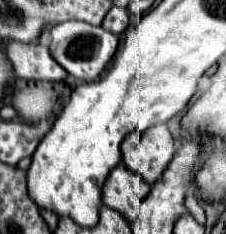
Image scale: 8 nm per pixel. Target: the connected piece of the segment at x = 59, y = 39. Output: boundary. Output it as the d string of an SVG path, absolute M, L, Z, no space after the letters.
M69 20L69 22L61 22L55 24L51 28L51 56L75 78L91 82L97 80L99 74L103 72L103 68L109 64L109 60L113 58L115 50L117 50L119 38L111 32L107 32L101 26L91 26L87 22L77 22L77 20Z

